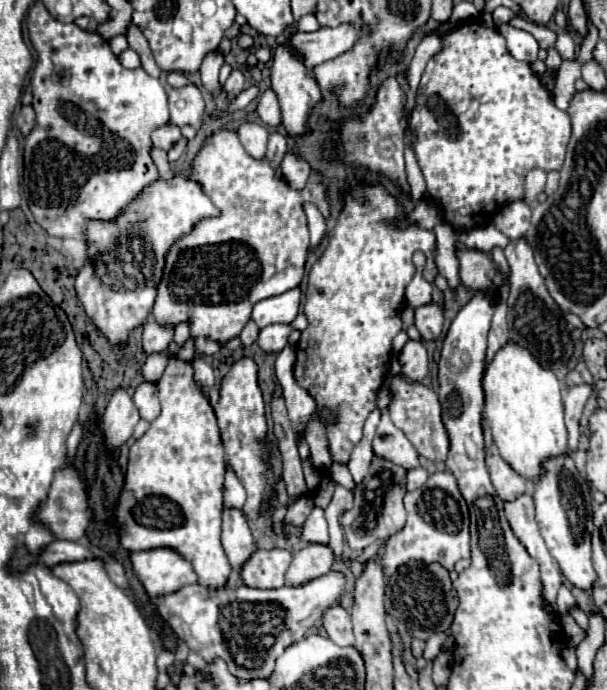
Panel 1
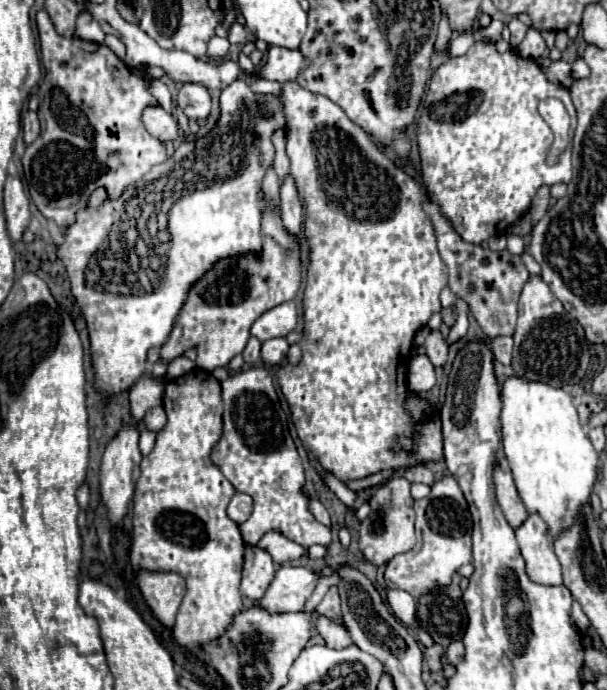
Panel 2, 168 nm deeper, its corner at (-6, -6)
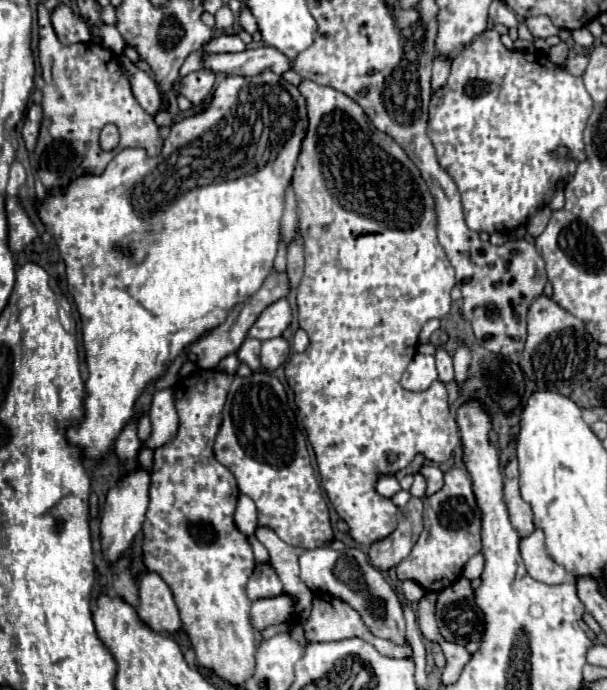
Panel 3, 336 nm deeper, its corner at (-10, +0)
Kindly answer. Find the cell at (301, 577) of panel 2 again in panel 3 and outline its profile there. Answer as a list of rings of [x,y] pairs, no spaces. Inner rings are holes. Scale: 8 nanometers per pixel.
[[[282,594],[278,598],[264,598],[264,600],[256,600],[250,612],[250,620],[252,626],[256,630],[264,630],[268,626],[274,624],[282,624],[290,618],[294,608],[294,598],[288,594]]]

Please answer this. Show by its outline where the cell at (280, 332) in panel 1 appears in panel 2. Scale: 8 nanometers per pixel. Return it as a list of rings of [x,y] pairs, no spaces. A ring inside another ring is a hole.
[[[272,338],[272,340],[262,342],[262,360],[270,366],[284,362],[286,352],[288,352],[286,338]]]

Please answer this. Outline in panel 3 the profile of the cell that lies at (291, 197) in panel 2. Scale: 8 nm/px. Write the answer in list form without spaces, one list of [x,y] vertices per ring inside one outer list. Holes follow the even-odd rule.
[[[296,238],[292,242],[292,246],[288,248],[288,268],[286,268],[288,280],[290,280],[290,288],[296,288],[302,280],[304,274],[304,250],[302,250],[302,242],[300,238]]]

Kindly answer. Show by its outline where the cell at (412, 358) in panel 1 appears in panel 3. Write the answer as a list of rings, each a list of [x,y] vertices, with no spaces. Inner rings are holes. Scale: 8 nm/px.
[[[416,354],[412,358],[410,366],[406,368],[400,384],[410,392],[422,392],[422,390],[428,390],[434,380],[438,380],[438,372],[436,372],[436,366],[434,366],[434,356]]]

